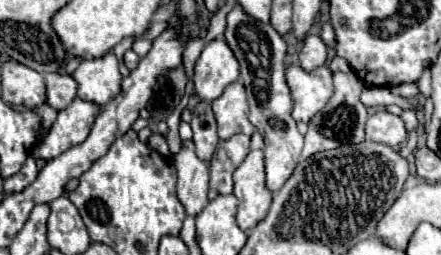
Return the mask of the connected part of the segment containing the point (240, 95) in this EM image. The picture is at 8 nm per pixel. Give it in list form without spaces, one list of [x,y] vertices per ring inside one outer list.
[[[240,82],[230,84],[218,100],[212,102],[212,110],[218,122],[218,136],[222,140],[242,132],[242,134],[252,134],[256,128],[248,120],[248,100],[246,100],[246,90]]]

